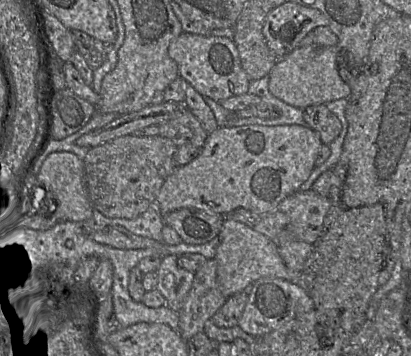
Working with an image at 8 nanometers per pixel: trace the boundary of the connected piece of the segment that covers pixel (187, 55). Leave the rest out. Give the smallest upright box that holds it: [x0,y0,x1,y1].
[168,32,250,102]

